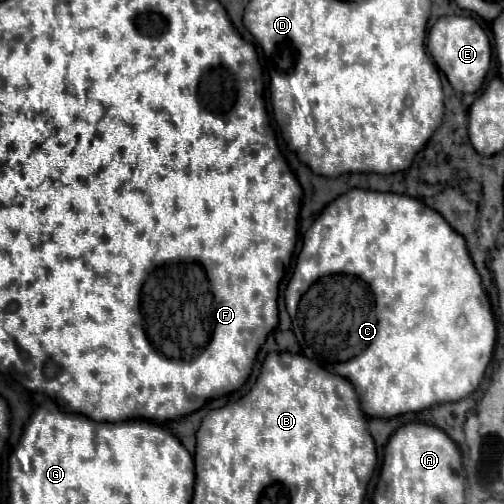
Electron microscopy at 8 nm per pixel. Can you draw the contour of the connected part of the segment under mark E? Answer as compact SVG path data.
M444 16L438 18L438 22L432 26L428 34L426 48L430 56L434 58L436 66L446 74L448 82L452 84L454 90L458 92L476 92L484 76L490 68L490 58L492 58L492 48L486 32L480 28L480 24L474 18L468 16Z

